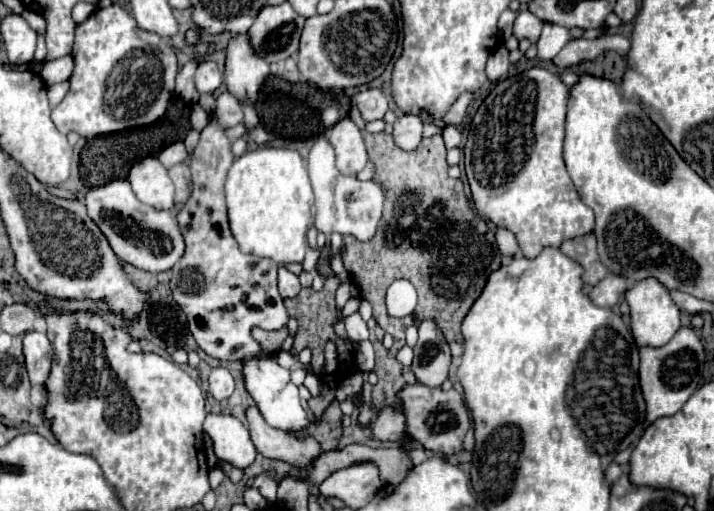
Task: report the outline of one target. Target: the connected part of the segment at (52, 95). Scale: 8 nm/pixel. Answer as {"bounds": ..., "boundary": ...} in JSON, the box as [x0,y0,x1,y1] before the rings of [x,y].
{"bounds":[48,81,68,107],"boundary":[[[62,81],[62,83],[56,83],[56,85],[50,85],[48,87],[48,99],[50,99],[50,105],[56,107],[64,95],[68,93],[68,81]]]}

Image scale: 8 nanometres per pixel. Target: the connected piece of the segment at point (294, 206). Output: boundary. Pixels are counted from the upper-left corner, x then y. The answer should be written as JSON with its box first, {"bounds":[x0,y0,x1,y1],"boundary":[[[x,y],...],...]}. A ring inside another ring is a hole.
{"bounds":[226,145,314,265],"boundary":[[[264,145],[234,159],[226,177],[226,207],[232,235],[242,253],[268,257],[278,265],[304,261],[306,233],[314,223],[314,193],[298,151]]]}

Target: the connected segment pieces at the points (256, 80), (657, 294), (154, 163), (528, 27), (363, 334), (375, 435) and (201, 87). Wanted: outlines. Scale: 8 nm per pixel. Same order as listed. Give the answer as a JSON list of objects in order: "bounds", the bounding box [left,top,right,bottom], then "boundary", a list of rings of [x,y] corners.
[{"bounds":[226,35,270,103],"boundary":[[[238,35],[228,45],[226,55],[226,87],[240,103],[256,103],[260,85],[270,75],[270,65],[256,57],[248,35]]]},{"bounds":[626,277,680,347],"boundary":[[[654,277],[636,281],[626,291],[626,301],[630,305],[630,329],[632,329],[632,335],[638,347],[666,345],[674,337],[676,329],[680,329],[680,309],[670,299],[668,289],[662,283],[658,283]]]},{"bounds":[128,157,174,209],"boundary":[[[146,157],[130,169],[128,181],[136,197],[154,209],[174,207],[174,183],[156,157]]]},{"bounds":[514,11,544,43],"boundary":[[[518,11],[518,17],[514,21],[514,35],[518,39],[530,39],[532,43],[536,43],[542,33],[542,27],[544,21],[540,21],[536,15],[532,15],[530,11]]]},{"bounds":[346,313,368,343],"boundary":[[[354,313],[350,317],[346,317],[346,331],[348,331],[348,337],[354,341],[354,343],[362,343],[368,339],[368,327],[366,323],[362,321],[360,313]]]},{"bounds":[370,407,406,441],"boundary":[[[384,407],[376,421],[370,425],[372,439],[378,441],[396,441],[406,435],[404,415],[400,407]]]},{"bounds":[194,61,222,93],"boundary":[[[204,61],[196,69],[194,85],[200,93],[214,93],[222,85],[222,71],[214,61]]]}]

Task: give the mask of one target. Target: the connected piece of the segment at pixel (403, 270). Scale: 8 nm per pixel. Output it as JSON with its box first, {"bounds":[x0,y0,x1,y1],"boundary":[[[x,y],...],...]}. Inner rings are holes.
{"bounds":[344,133,502,357],"boundary":[[[366,133],[364,135],[368,157],[374,163],[374,181],[384,191],[384,213],[378,225],[376,235],[372,241],[356,241],[354,237],[344,237],[346,255],[344,255],[344,267],[348,273],[352,273],[354,283],[362,291],[362,297],[372,303],[374,319],[376,323],[394,337],[394,345],[390,347],[390,357],[394,357],[404,347],[404,331],[408,325],[420,325],[424,319],[436,321],[440,325],[440,331],[444,333],[446,341],[458,341],[462,343],[464,337],[460,333],[462,319],[466,317],[472,303],[480,297],[488,277],[492,271],[496,271],[502,265],[502,255],[488,239],[488,225],[486,221],[470,207],[464,187],[460,179],[452,179],[448,175],[448,163],[446,163],[446,147],[442,135],[432,135],[420,141],[420,145],[414,151],[400,149],[392,135],[386,133]],[[396,279],[408,279],[418,289],[418,305],[412,315],[406,315],[404,319],[394,319],[386,313],[386,289]]]}

